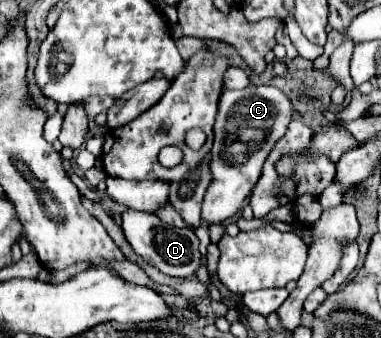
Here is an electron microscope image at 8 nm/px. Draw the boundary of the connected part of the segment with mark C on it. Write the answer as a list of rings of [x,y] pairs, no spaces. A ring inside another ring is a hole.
[[[250,85],[220,95],[212,147],[212,183],[202,203],[202,219],[206,223],[224,223],[240,211],[262,175],[266,157],[276,141],[286,133],[288,123],[292,121],[292,111],[294,107],[288,97],[272,85]]]

